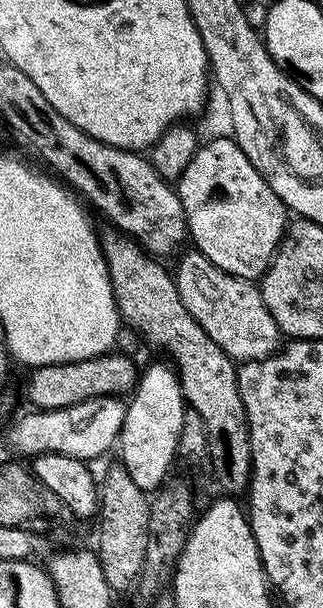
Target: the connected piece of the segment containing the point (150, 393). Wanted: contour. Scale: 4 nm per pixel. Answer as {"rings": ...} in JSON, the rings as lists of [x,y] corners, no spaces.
{"rings":[[[168,362],[165,363],[153,363],[146,371],[144,368],[140,372],[136,388],[125,409],[119,440],[119,462],[126,467],[131,480],[146,493],[156,492],[168,480],[165,478],[173,467],[173,459],[178,458],[177,442],[183,429],[183,413],[187,406],[176,370]]]}

